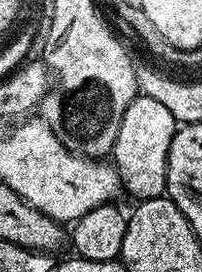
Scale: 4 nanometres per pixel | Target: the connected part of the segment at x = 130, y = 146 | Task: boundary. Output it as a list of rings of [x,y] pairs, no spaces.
[[[138,94],[127,107],[111,159],[117,162],[121,183],[134,195],[134,200],[159,199],[166,194],[165,166],[178,126],[177,119],[171,117],[171,112],[160,101],[155,101],[155,97]]]

